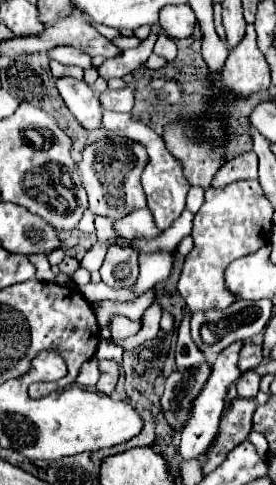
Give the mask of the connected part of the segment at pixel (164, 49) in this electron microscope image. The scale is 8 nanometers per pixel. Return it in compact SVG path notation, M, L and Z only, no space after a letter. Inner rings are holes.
M161 33L159 39L157 39L157 43L155 43L155 53L161 55L161 57L165 57L167 61L173 61L175 55L177 55L177 45L175 45L175 41L169 35Z

